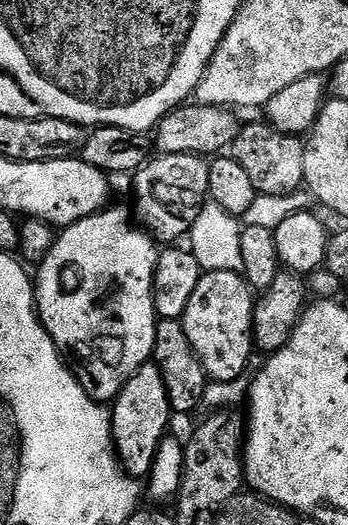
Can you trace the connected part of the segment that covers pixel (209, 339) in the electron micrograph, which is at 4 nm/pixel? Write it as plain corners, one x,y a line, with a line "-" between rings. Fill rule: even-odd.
206,272
197,284
189,308
181,319
185,336
201,360
208,379
212,382
235,381
245,372
253,353
253,312
256,295
242,274

